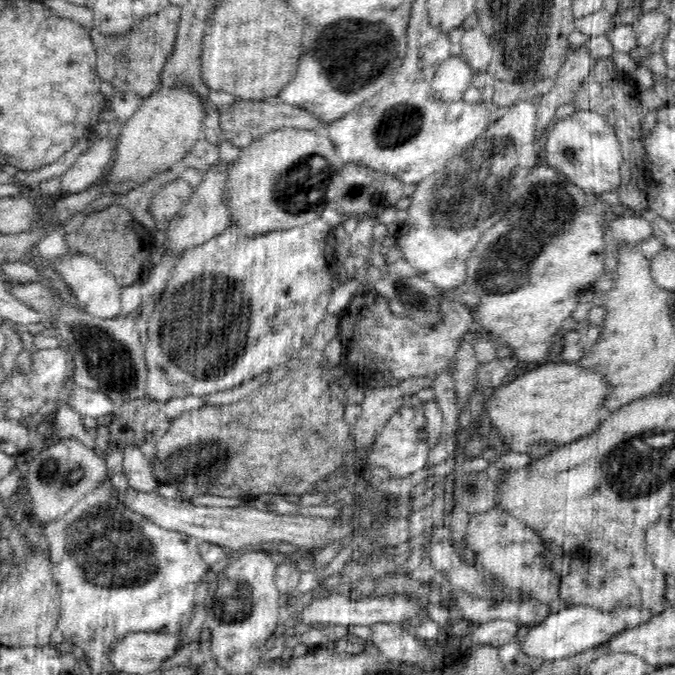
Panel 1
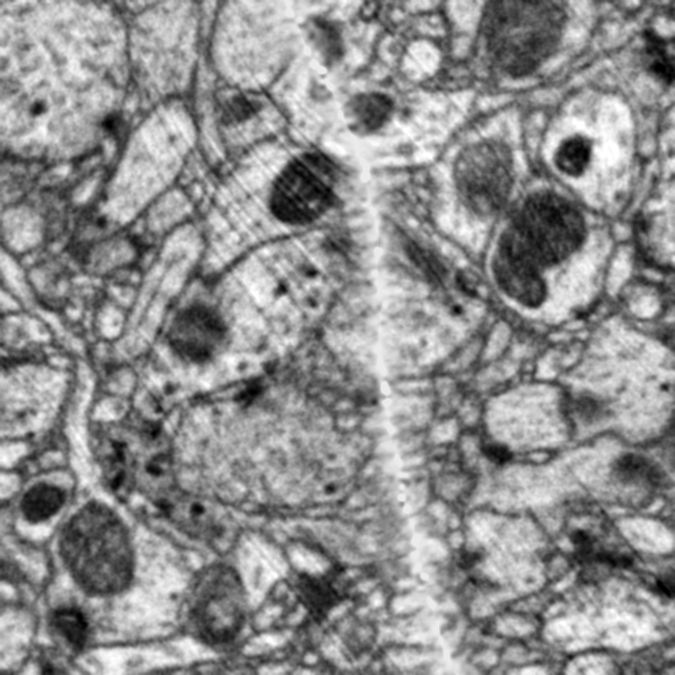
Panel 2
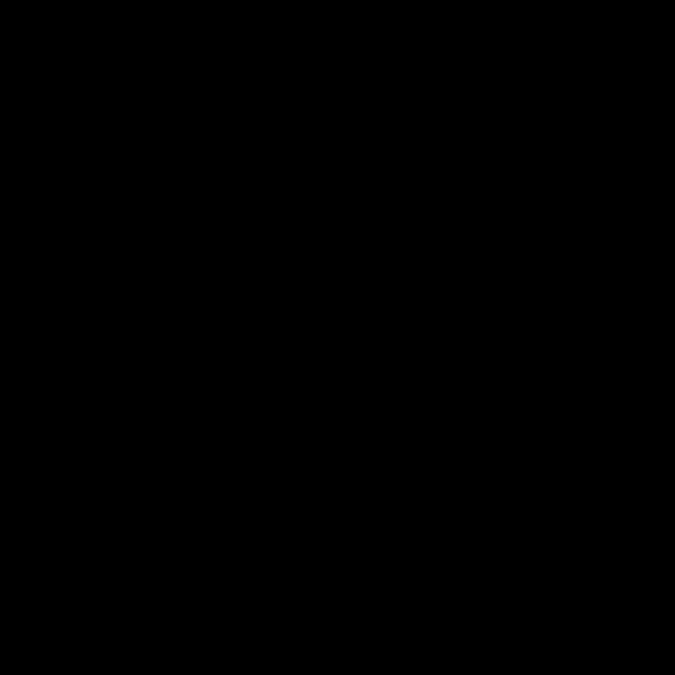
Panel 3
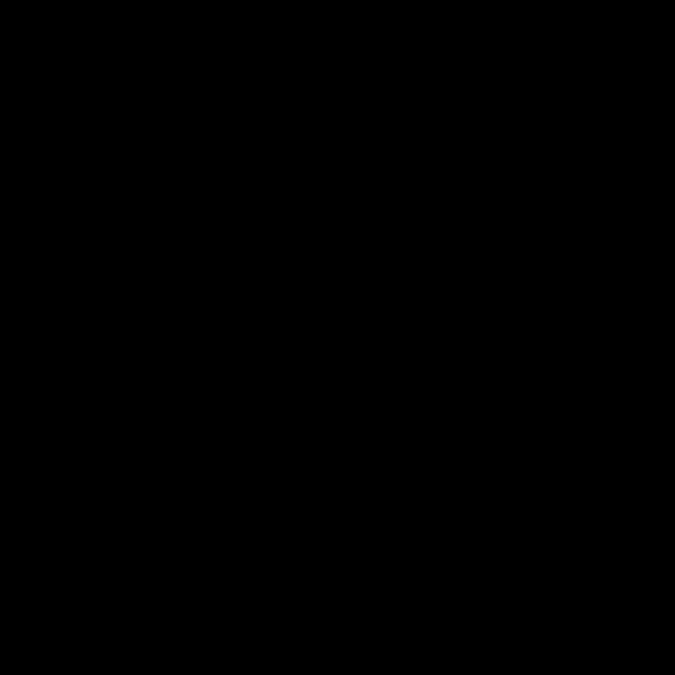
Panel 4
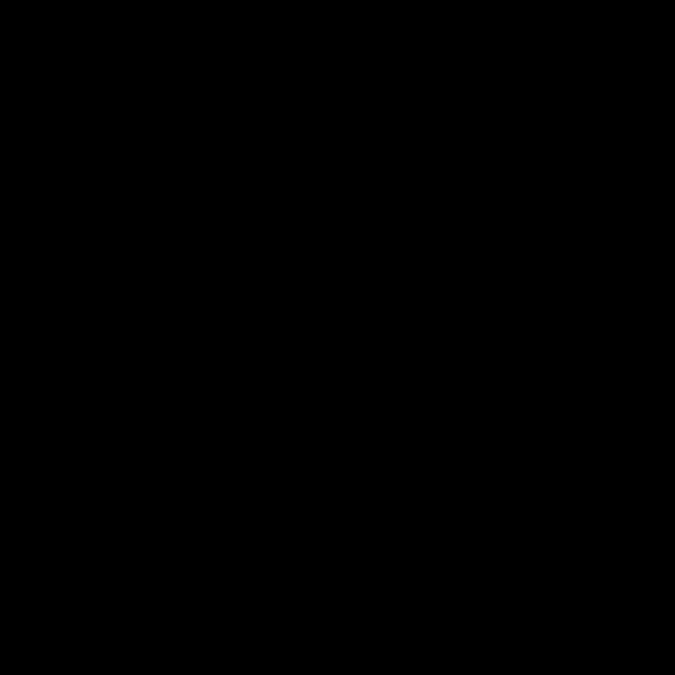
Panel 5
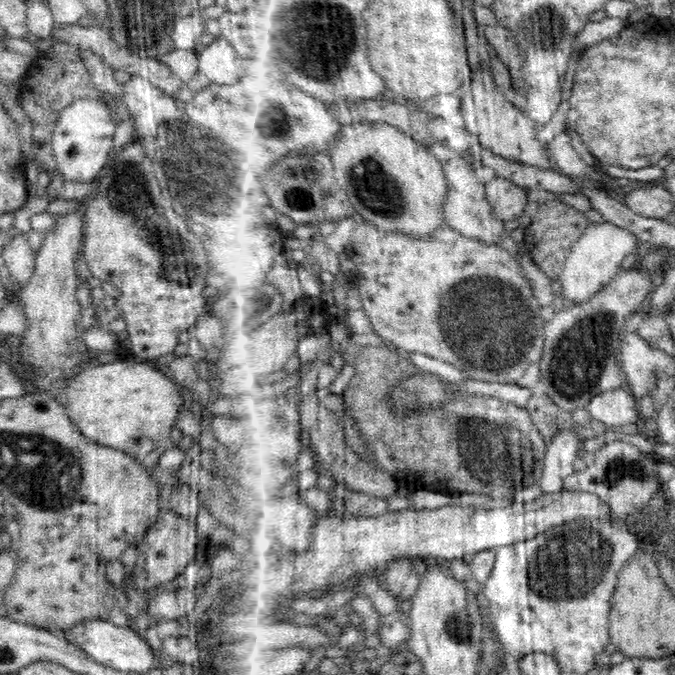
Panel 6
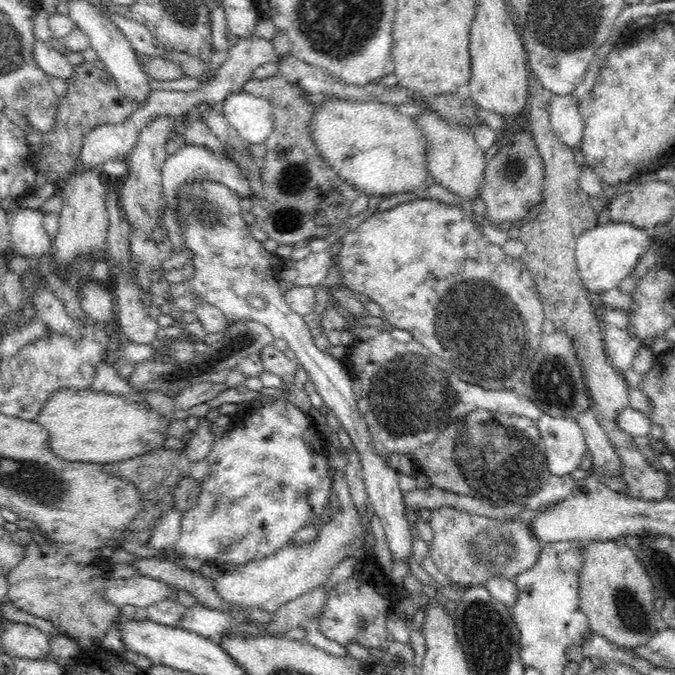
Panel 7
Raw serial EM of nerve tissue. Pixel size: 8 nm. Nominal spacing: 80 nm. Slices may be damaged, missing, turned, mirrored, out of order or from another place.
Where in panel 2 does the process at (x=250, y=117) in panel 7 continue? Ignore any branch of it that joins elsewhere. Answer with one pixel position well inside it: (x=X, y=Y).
(x=424, y=58)

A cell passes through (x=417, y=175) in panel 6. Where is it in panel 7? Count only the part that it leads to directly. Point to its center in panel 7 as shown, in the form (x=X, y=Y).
(x=371, y=142)

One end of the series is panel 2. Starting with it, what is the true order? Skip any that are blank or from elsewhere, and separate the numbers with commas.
2, 1, 6, 7

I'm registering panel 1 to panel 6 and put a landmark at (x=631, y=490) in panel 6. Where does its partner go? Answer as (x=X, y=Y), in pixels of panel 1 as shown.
(x=58, y=478)

